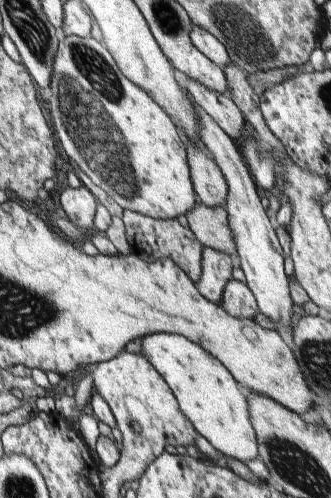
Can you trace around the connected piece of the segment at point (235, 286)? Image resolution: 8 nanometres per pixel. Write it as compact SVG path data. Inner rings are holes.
M230 279L228 286L225 287L224 298L222 298L222 308L227 313L238 319L246 319L255 322L255 316L262 313L257 297L254 296L252 289L242 282Z

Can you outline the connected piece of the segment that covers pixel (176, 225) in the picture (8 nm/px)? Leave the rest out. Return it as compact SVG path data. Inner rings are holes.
M123 210L122 219L125 233L133 252L145 261L170 259L175 261L193 280L194 283L202 276L201 256L203 244L194 236L190 227L186 228L178 219L153 219L133 210Z

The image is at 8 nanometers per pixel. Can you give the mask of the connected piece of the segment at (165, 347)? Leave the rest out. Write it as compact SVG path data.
M156 333L141 338L141 353L165 377L181 405L181 411L192 421L200 436L204 436L224 458L231 457L245 463L259 458L260 444L257 431L238 381L213 354L185 336L174 333Z

